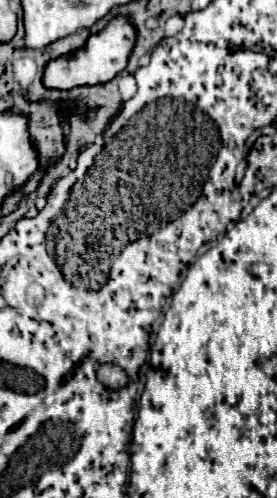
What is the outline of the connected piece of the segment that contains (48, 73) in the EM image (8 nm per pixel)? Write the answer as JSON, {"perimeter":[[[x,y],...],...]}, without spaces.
{"perimeter":[[[114,17],[104,31],[92,35],[84,49],[76,51],[70,59],[58,57],[46,65],[44,71],[44,85],[54,89],[72,89],[76,85],[96,85],[106,83],[112,77],[116,77],[128,61],[128,55],[132,53],[132,47],[136,43],[136,29],[128,23],[126,17]]]}

